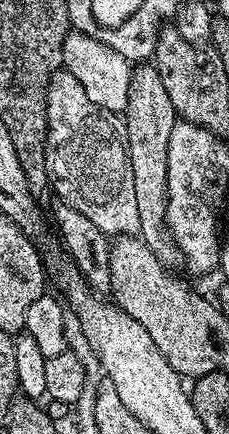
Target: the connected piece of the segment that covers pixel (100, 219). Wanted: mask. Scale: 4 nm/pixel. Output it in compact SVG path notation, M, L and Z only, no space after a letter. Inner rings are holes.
M63 69L54 72L50 77L46 93L46 121L46 165L51 182L54 187L56 183L56 191L60 194L57 195L59 202L69 203L74 209L78 209L78 213L82 213L86 221L94 221L94 225L98 225L104 235L136 235L140 222L138 201L134 198L134 169L130 169L127 122L117 112L102 109L102 105L94 105L74 73Z

